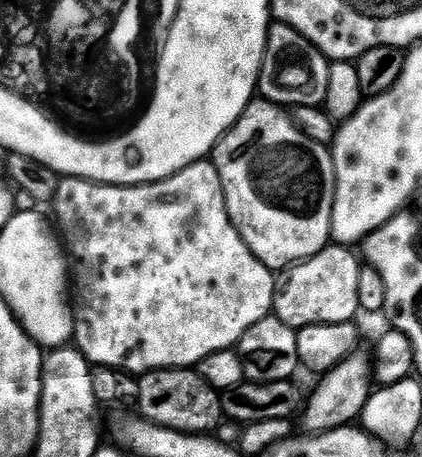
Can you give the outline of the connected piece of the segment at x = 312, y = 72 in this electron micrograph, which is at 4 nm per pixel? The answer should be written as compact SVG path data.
M272 22L267 31L265 57L259 74L258 94L268 103L292 107L319 107L326 104L329 89L329 69L331 63L327 56L322 55L317 48L297 29L287 23Z

